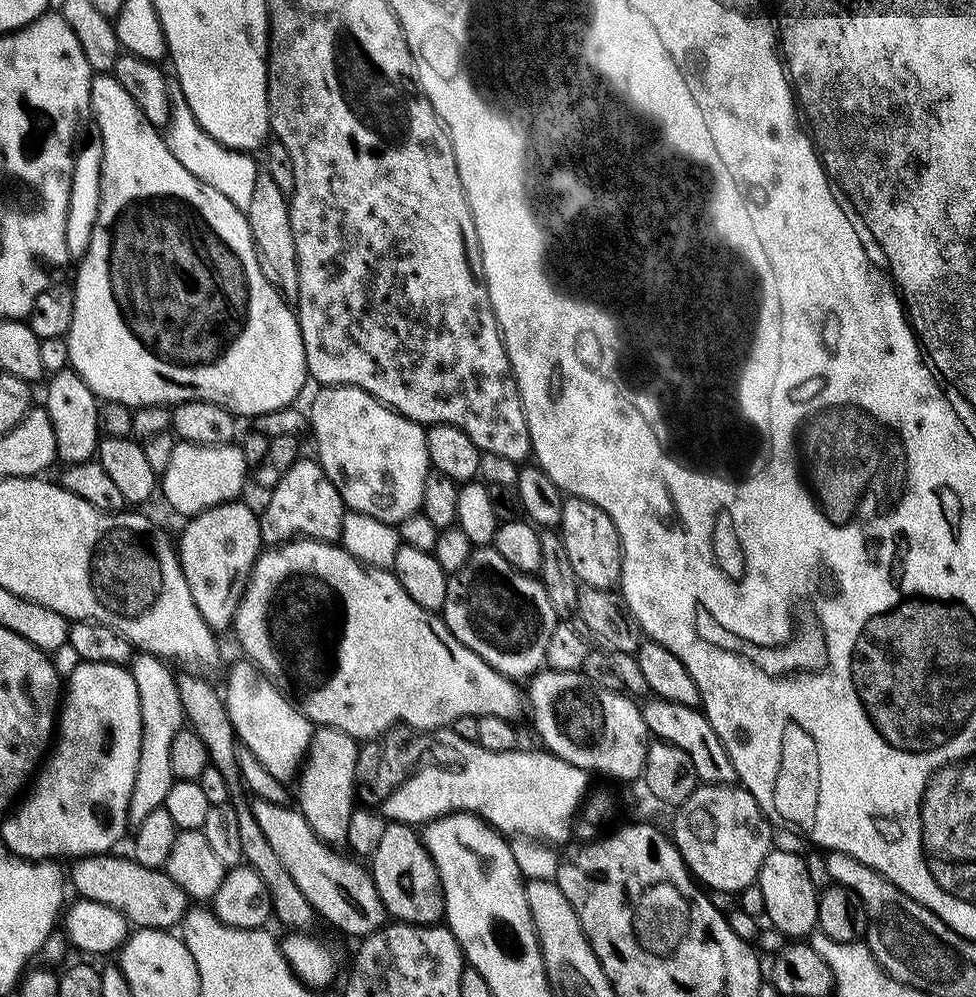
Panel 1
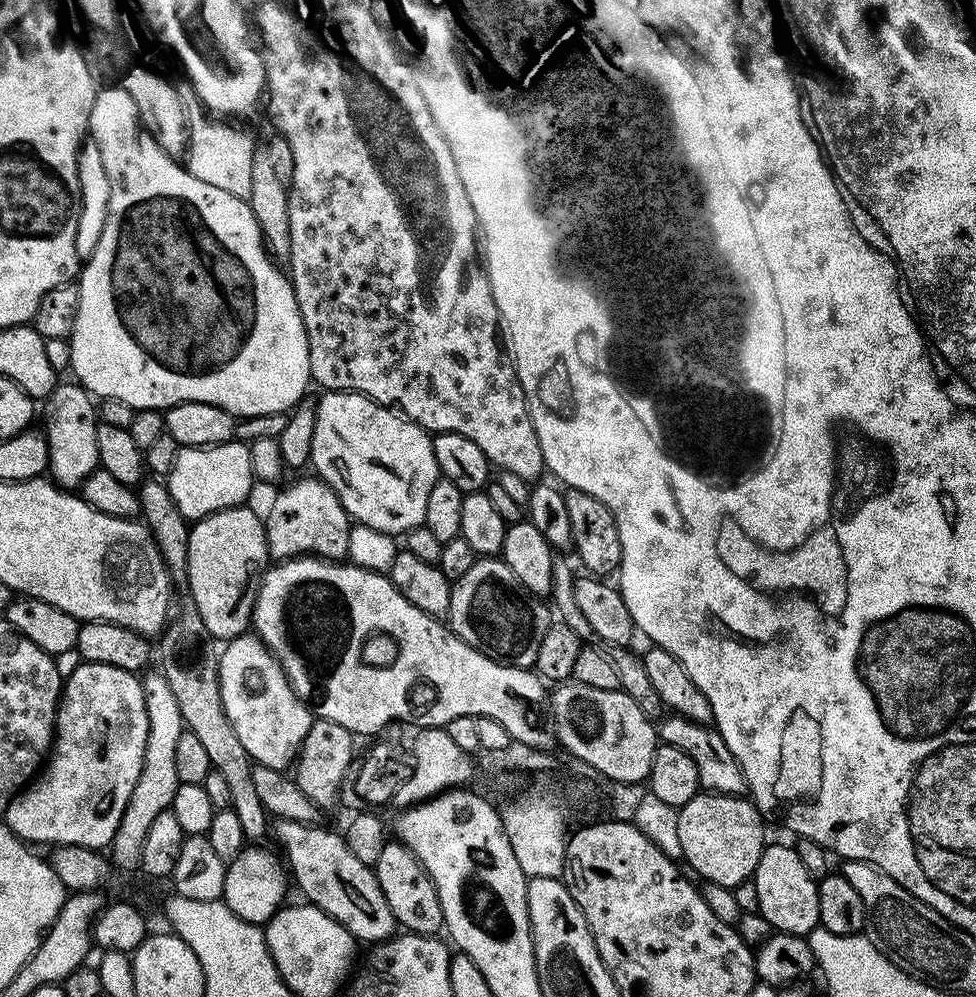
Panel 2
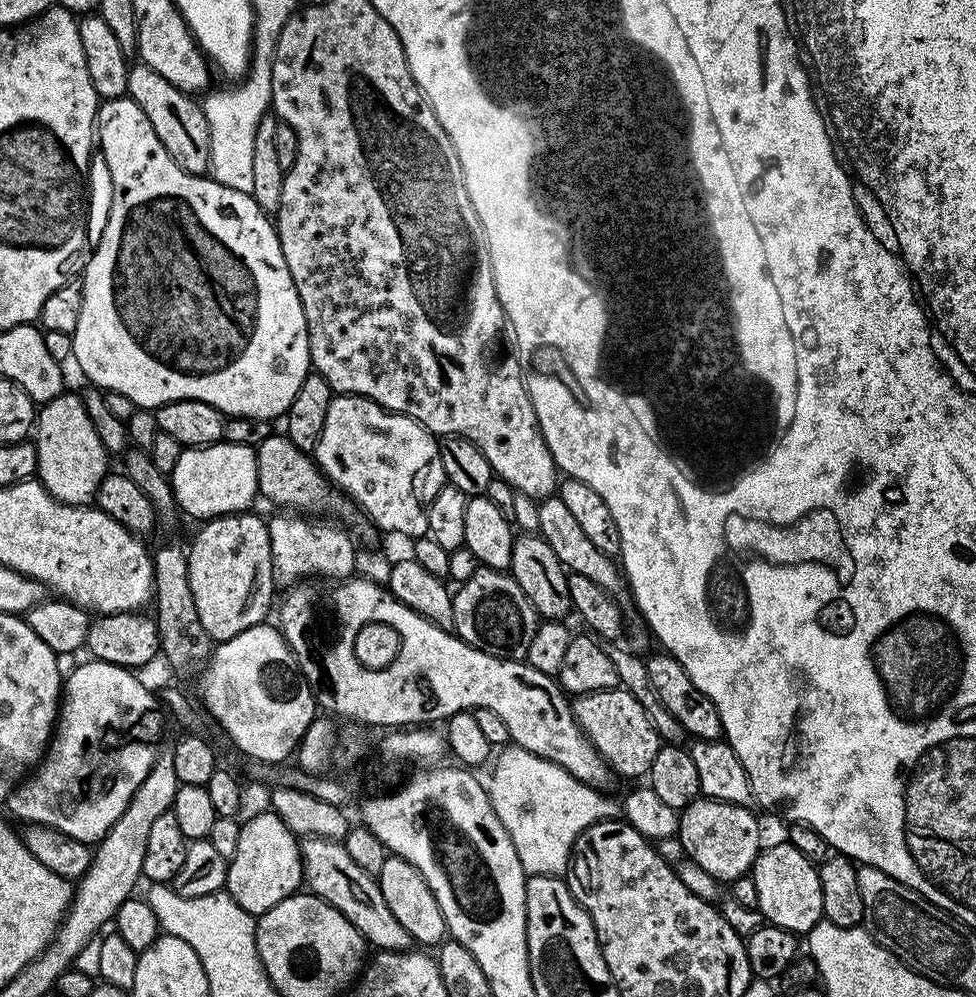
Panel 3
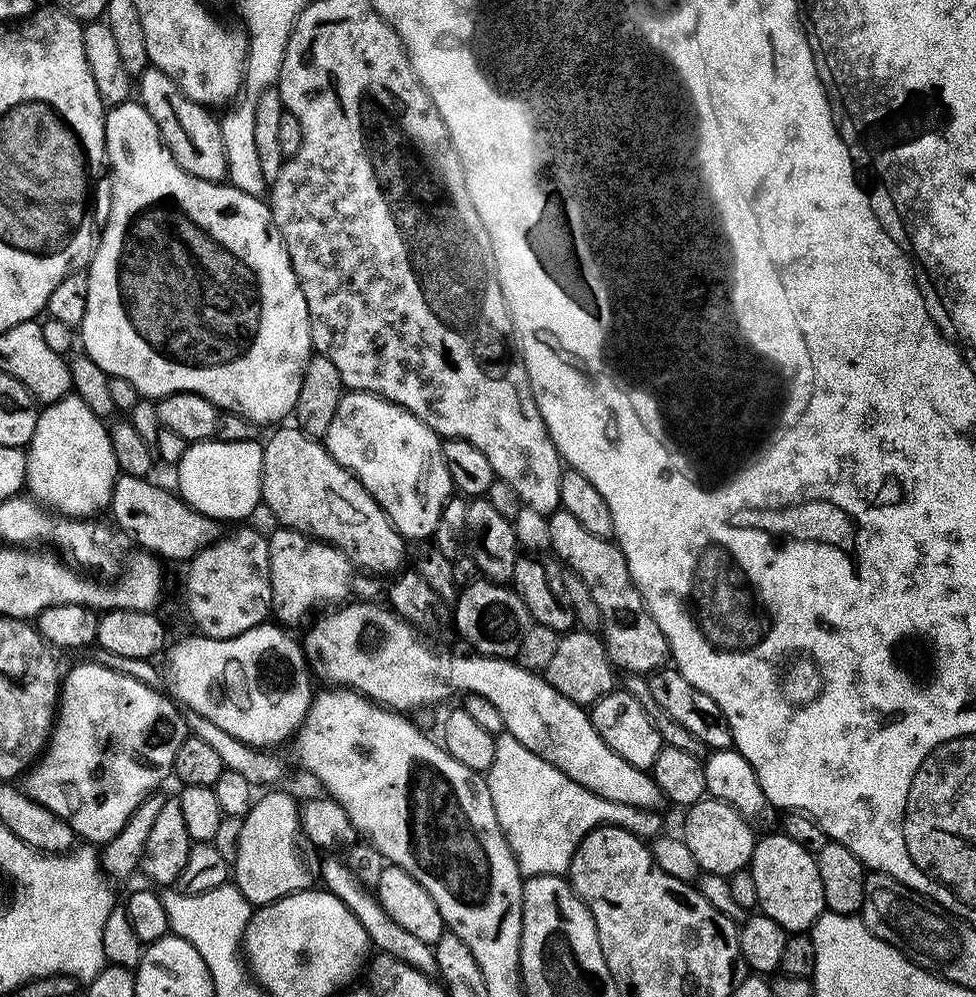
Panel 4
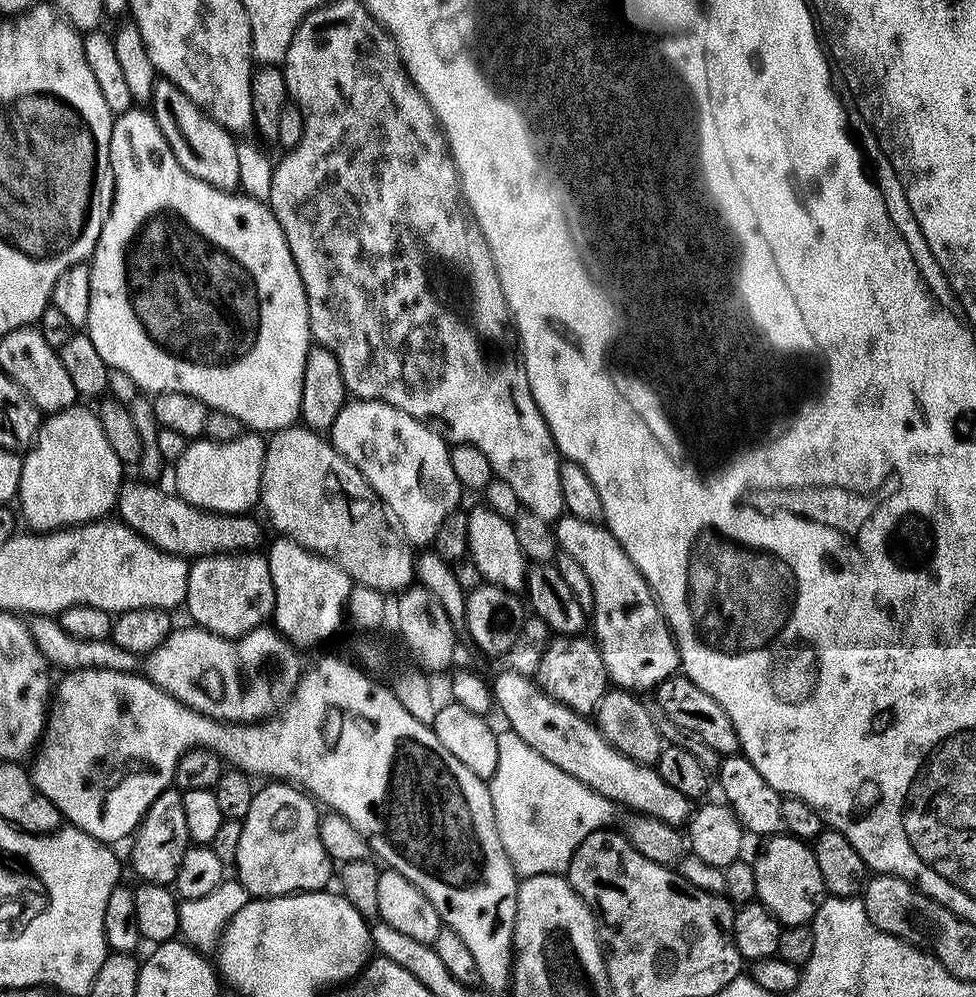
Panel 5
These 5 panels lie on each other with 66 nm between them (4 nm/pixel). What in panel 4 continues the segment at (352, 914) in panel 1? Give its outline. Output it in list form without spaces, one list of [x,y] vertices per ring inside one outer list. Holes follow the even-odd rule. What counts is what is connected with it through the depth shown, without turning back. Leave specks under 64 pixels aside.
[[[343,859],[326,861],[320,868],[320,876],[324,879],[323,887],[334,893],[355,914],[358,922],[362,922],[371,947],[377,953],[406,962],[406,966],[414,966],[414,970],[425,972],[427,976],[435,977],[437,975],[433,945],[418,942],[418,938],[414,938],[414,934],[402,930],[402,926],[398,926],[398,922],[394,922],[390,918],[390,914],[386,914],[386,910],[382,910],[375,891],[368,889],[360,880],[356,879],[355,874],[348,869],[348,865]]]

